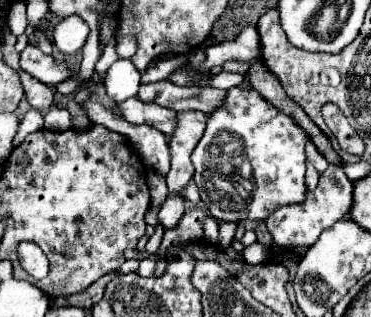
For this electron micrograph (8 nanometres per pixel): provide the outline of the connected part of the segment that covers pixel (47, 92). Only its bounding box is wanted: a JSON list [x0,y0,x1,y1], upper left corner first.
[19,70,53,112]

